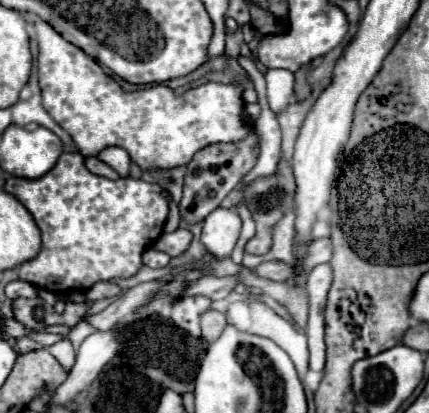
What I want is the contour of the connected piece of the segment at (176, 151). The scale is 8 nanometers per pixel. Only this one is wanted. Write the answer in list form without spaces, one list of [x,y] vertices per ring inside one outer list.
[[[44,20],[34,22],[34,30],[36,30],[36,40],[38,40],[38,82],[40,82],[40,90],[42,90],[42,104],[44,104],[46,112],[72,136],[76,148],[78,148],[78,152],[82,156],[98,156],[106,146],[120,146],[120,148],[124,148],[130,154],[130,160],[136,162],[140,168],[174,168],[174,166],[188,164],[192,160],[192,156],[200,148],[204,148],[204,146],[208,146],[212,142],[236,142],[236,140],[242,140],[246,136],[246,132],[252,128],[250,124],[246,124],[242,120],[244,100],[242,100],[242,88],[238,88],[238,86],[226,86],[226,84],[208,82],[208,84],[204,84],[200,88],[188,90],[186,96],[176,96],[168,86],[154,86],[154,88],[144,88],[144,90],[136,90],[136,92],[124,92],[110,76],[104,74],[104,70],[98,66],[96,60],[92,60],[90,56],[86,56],[80,48],[76,48],[68,40],[64,40],[48,22],[44,22]]]

